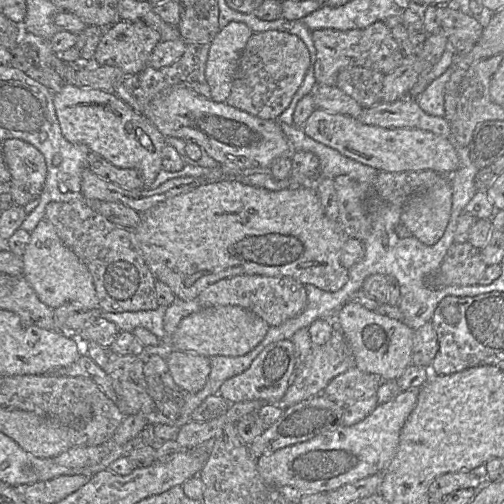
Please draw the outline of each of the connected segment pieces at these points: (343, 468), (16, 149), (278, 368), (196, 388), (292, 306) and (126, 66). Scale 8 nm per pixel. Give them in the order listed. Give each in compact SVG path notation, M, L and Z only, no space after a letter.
M409 388L401 391L387 403L379 404L370 415L355 425L346 427L340 424L336 428L325 431L309 441L259 457L256 459L259 475L270 489L291 493L292 497L297 499L300 495L327 493L343 485L377 473L383 473L396 454L401 429L416 405L419 390L420 388Z
M21 139L3 141L2 152L12 181L39 197L47 175L43 154L35 146Z
M281 340L269 344L243 373L226 380L219 395L230 404L261 400L268 404L279 404L284 397L296 371L294 344L292 340Z
M174 349L166 361L168 373L181 391L197 393L203 389L211 371L209 358Z
M240 275L222 279L207 286L197 297L201 308L239 306L253 312L270 327L279 326L300 315L307 305L305 286L291 277Z
M119 20L104 29L93 63L114 66L124 75L136 74L147 65L160 34L151 27Z

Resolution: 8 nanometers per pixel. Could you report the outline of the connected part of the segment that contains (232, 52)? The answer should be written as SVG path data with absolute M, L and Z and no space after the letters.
M231 22L210 43L205 78L213 101L226 102L228 99L241 53L252 34L246 24Z

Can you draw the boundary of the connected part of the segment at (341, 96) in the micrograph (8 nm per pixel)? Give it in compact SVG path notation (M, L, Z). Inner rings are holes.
M316 82L310 94L316 109L325 110L332 114L343 114L357 118L364 109L336 86L327 86Z

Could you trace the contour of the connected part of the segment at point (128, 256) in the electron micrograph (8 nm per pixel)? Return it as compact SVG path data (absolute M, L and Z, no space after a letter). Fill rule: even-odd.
M86 199L49 202L45 218L53 224L62 242L87 266L102 312L144 311L159 307L155 292L156 278L143 258L133 229L109 221L92 209Z

